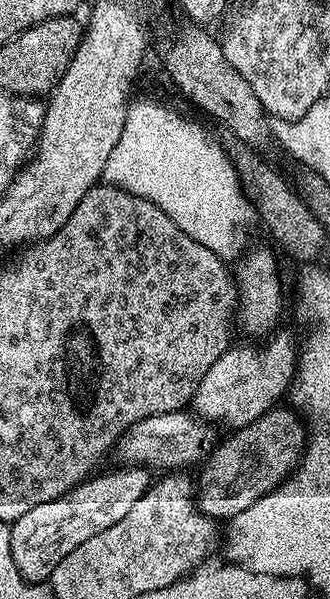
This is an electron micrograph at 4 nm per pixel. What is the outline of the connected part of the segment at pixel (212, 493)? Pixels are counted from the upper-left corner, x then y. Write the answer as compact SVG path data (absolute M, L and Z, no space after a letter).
M276 406L269 412L263 413L257 420L243 426L242 429L230 433L227 436L229 438L225 441L222 439L202 463L198 471L199 478L197 477L197 501L199 511L204 516L216 520L233 519L241 512L245 512L249 504L257 504L261 496L273 492L286 478L291 477L296 466L302 461L302 455L306 449L307 428L302 417L294 409L285 408Z

